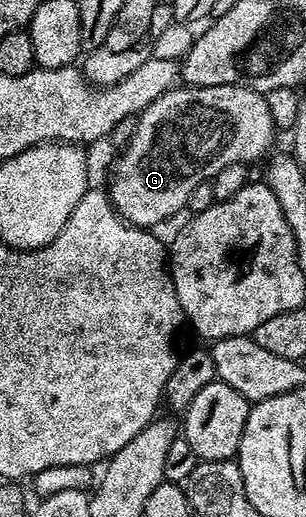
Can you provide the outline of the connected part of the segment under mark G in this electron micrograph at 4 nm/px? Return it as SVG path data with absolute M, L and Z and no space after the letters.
M181 84L179 87L173 87L164 92L161 97L154 99L154 103L150 103L150 107L146 107L136 117L137 126L134 129L133 137L128 145L119 150L120 158L112 165L112 174L108 177L108 185L106 184L106 192L112 205L116 209L116 213L130 225L138 225L141 227L156 227L152 225L160 225L163 221L168 221L175 215L179 209L183 210L187 206L190 199L190 191L194 191L194 187L198 187L203 181L212 181L224 167L231 164L256 163L256 160L267 158L272 145L272 133L274 134L274 126L270 119L270 107L268 106L268 98L265 94L259 93L256 89L251 89L245 85L219 85L218 87L198 87L197 85Z

